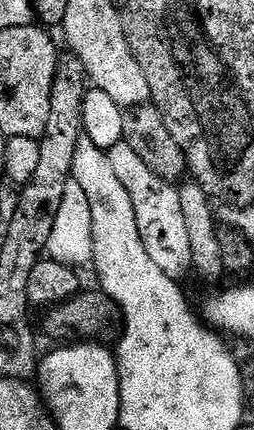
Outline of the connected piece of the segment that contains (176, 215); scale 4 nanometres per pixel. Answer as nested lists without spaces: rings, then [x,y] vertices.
[[[127,143],[113,145],[107,152],[121,185],[125,185],[129,198],[133,200],[133,213],[137,213],[137,233],[145,245],[145,253],[157,264],[157,269],[170,279],[183,281],[187,274],[192,274],[191,258],[193,249],[189,249],[189,232],[185,226],[185,216],[181,210],[179,187],[174,182],[162,179],[129,149]]]

